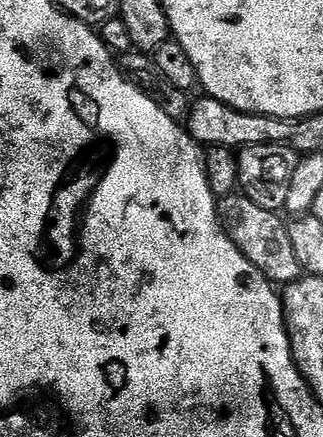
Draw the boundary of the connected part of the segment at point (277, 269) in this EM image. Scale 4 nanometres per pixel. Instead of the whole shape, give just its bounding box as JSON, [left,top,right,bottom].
[217,194,303,286]

